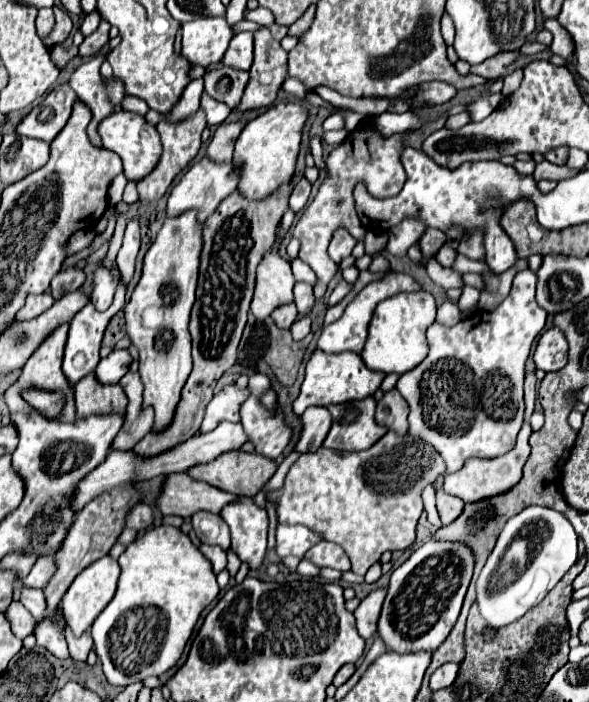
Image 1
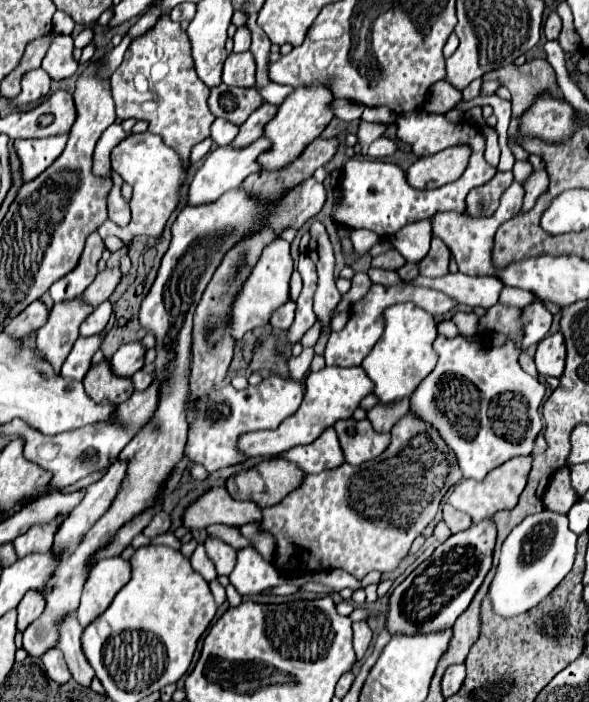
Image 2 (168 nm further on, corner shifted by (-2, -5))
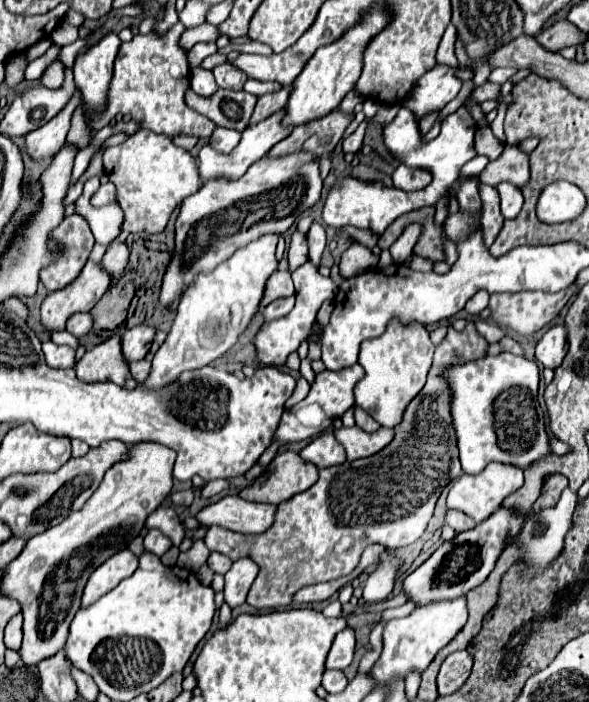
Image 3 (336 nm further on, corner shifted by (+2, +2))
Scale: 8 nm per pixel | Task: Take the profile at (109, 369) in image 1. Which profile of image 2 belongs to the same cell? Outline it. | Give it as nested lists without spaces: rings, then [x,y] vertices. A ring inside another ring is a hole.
[[[130,342],[126,346],[120,346],[118,352],[112,356],[114,374],[132,376],[144,366],[144,354],[146,354],[146,348],[142,342]]]

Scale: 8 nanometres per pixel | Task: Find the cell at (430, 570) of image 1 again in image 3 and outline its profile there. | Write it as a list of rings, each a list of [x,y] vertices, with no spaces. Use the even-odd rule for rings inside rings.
[[[500,507],[476,527],[456,533],[452,541],[444,541],[414,573],[410,573],[404,579],[402,593],[414,605],[428,605],[434,601],[464,597],[468,591],[478,587],[490,575],[498,555],[502,553],[504,539],[514,537],[520,531],[520,527],[522,527],[522,517],[516,511],[508,511]]]

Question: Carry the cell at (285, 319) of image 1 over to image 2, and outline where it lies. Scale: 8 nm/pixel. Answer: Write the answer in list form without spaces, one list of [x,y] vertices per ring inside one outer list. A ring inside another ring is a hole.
[[[292,300],[286,302],[286,306],[280,306],[272,312],[272,318],[270,318],[270,326],[272,328],[282,328],[282,330],[288,330],[294,322],[294,310],[296,310],[296,304]]]

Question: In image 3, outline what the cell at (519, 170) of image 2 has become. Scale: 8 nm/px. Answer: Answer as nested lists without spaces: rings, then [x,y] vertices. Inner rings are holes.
[[[478,127],[478,131],[476,131],[476,151],[478,151],[478,155],[486,155],[494,161],[502,155],[504,147],[506,145],[492,135],[490,127]]]

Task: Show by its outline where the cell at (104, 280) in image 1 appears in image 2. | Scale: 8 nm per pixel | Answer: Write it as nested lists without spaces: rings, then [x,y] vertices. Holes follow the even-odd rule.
[[[102,302],[100,306],[96,306],[96,310],[82,322],[80,336],[88,338],[88,336],[94,336],[94,334],[100,334],[108,324],[110,314],[112,314],[112,304],[110,302]]]

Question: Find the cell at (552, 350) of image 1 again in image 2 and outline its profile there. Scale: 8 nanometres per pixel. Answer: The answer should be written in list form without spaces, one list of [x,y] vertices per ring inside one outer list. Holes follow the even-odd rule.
[[[560,332],[544,338],[538,344],[536,368],[542,376],[560,378],[564,372],[564,360],[566,360],[566,344],[564,344],[564,338]]]

